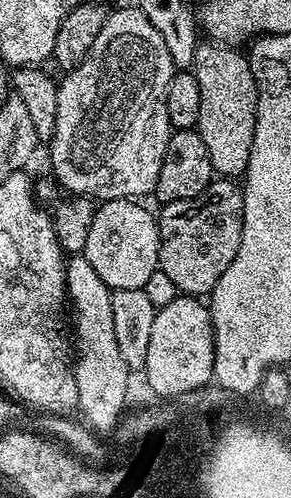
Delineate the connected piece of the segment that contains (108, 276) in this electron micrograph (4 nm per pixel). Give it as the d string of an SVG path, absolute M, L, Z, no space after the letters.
M111 198L97 206L95 220L91 220L91 232L87 236L83 255L112 291L123 288L144 290L151 272L159 268L157 261L161 237L157 218L154 211L152 214L141 205L140 201L132 198Z

